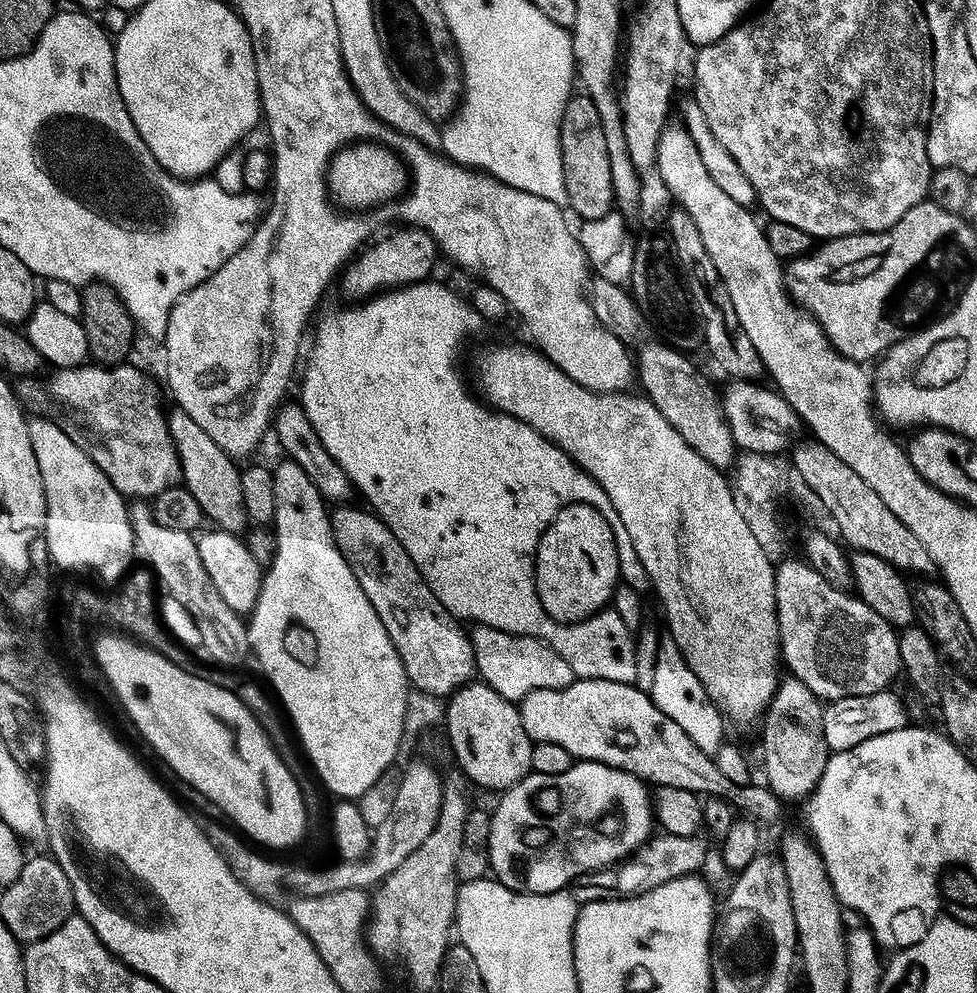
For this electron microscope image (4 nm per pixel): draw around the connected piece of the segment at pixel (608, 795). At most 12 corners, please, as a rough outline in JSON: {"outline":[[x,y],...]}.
{"outline":[[532,772],[488,825],[491,875],[567,889],[653,831],[645,781]]}

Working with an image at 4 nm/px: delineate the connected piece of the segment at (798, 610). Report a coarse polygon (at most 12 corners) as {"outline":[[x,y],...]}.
{"outline":[[803,559],[776,569],[787,671],[821,701],[885,691],[897,629]]}

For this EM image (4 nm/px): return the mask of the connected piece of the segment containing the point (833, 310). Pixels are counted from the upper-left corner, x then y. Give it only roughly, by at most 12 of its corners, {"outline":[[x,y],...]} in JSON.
{"outline":[[925,198],[884,232],[833,236],[784,268],[842,355],[875,361],[925,327],[940,246]]}

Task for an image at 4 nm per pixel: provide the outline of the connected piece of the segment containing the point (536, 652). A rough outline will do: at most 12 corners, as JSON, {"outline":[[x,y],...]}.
{"outline":[[471,629],[479,679],[519,702],[568,688],[566,658],[543,640]]}

